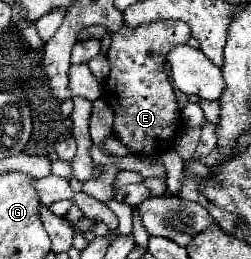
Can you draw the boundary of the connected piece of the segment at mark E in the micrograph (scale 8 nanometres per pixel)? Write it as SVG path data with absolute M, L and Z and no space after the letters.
M156 20L140 26L128 26L122 22L118 30L110 36L110 50L108 50L108 62L110 62L110 76L106 80L104 92L110 108L114 110L114 136L132 152L132 154L162 154L172 148L174 138L180 134L180 122L178 122L178 106L174 98L172 84L168 80L168 74L164 70L166 64L166 52L178 44L186 44L190 38L190 26L182 20Z

